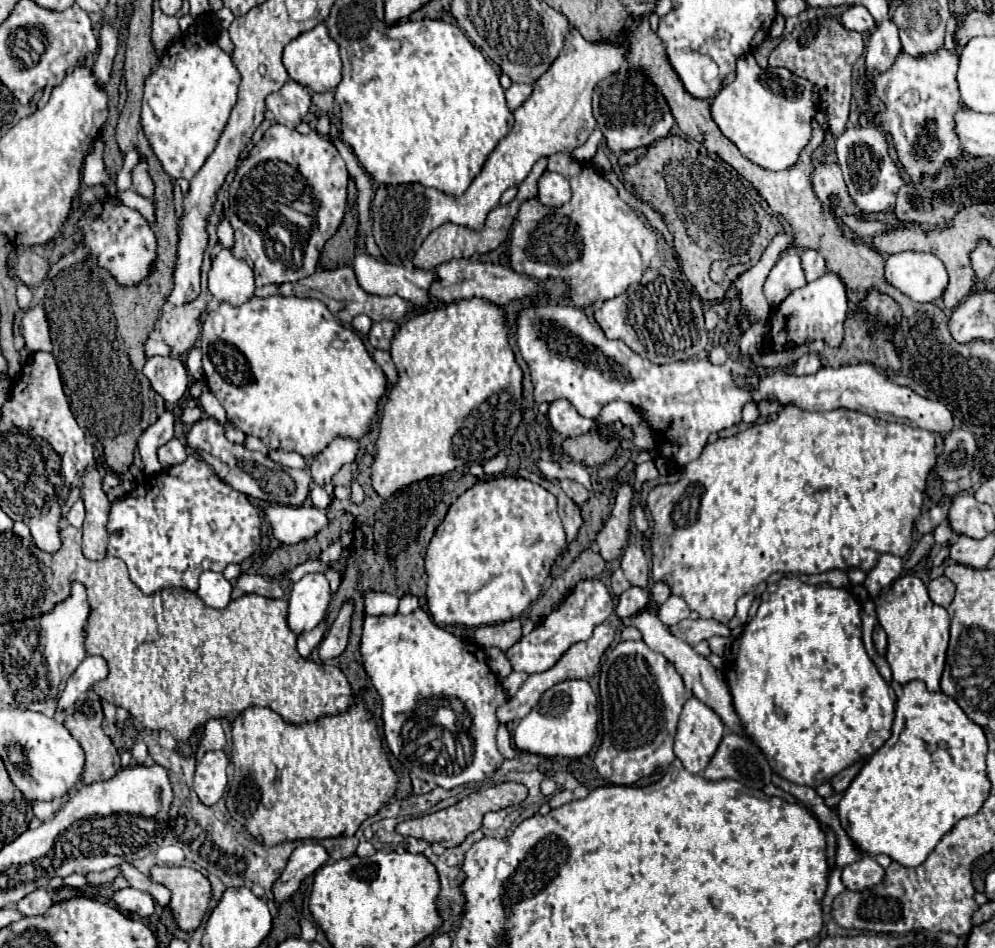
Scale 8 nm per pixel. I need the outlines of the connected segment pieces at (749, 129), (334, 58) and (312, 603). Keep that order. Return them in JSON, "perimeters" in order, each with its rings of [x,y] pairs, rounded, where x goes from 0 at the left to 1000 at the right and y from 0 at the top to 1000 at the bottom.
{"perimeters":[[[[756,57],[740,65],[740,82],[716,105],[714,120],[724,139],[740,152],[748,167],[770,179],[790,179],[814,148],[814,127],[822,108],[816,89],[790,72],[764,72]]],[[[326,25],[316,27],[314,32],[302,36],[299,40],[295,40],[283,57],[285,63],[285,72],[291,80],[291,84],[308,91],[314,97],[328,97],[332,93],[338,93],[344,84],[344,65],[342,65],[342,55],[338,44],[334,44],[334,40],[330,40],[330,32]]],[[[308,605],[293,618],[289,631],[289,660],[297,667],[310,667],[320,660],[332,637],[334,624],[326,605]]]]}

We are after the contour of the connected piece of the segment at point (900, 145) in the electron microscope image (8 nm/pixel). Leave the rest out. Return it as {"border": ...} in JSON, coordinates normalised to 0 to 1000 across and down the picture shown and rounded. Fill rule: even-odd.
{"border":[[[949,51],[929,61],[917,61],[907,55],[892,78],[880,78],[880,99],[888,103],[892,120],[888,124],[876,124],[876,131],[886,133],[896,146],[901,167],[917,192],[925,192],[929,181],[941,184],[955,167],[973,165],[961,154],[961,141],[957,141],[957,116],[965,108],[961,74],[963,57]]]}

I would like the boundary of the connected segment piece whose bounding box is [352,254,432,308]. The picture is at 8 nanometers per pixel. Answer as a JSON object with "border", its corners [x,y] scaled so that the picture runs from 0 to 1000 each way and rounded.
{"border":[[[360,268],[354,278],[360,300],[366,308],[378,312],[394,312],[400,310],[416,321],[416,325],[424,325],[430,321],[430,306],[434,300],[434,287],[430,285],[408,285],[406,281],[394,281],[388,276],[380,276],[370,268]]]}

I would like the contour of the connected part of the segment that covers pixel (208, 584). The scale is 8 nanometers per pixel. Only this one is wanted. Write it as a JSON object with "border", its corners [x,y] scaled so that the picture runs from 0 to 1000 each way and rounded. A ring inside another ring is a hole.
{"border":[[[203,603],[201,605],[201,620],[197,622],[197,627],[203,631],[203,635],[211,641],[227,641],[231,635],[231,624],[233,624],[233,616],[219,603]]]}

